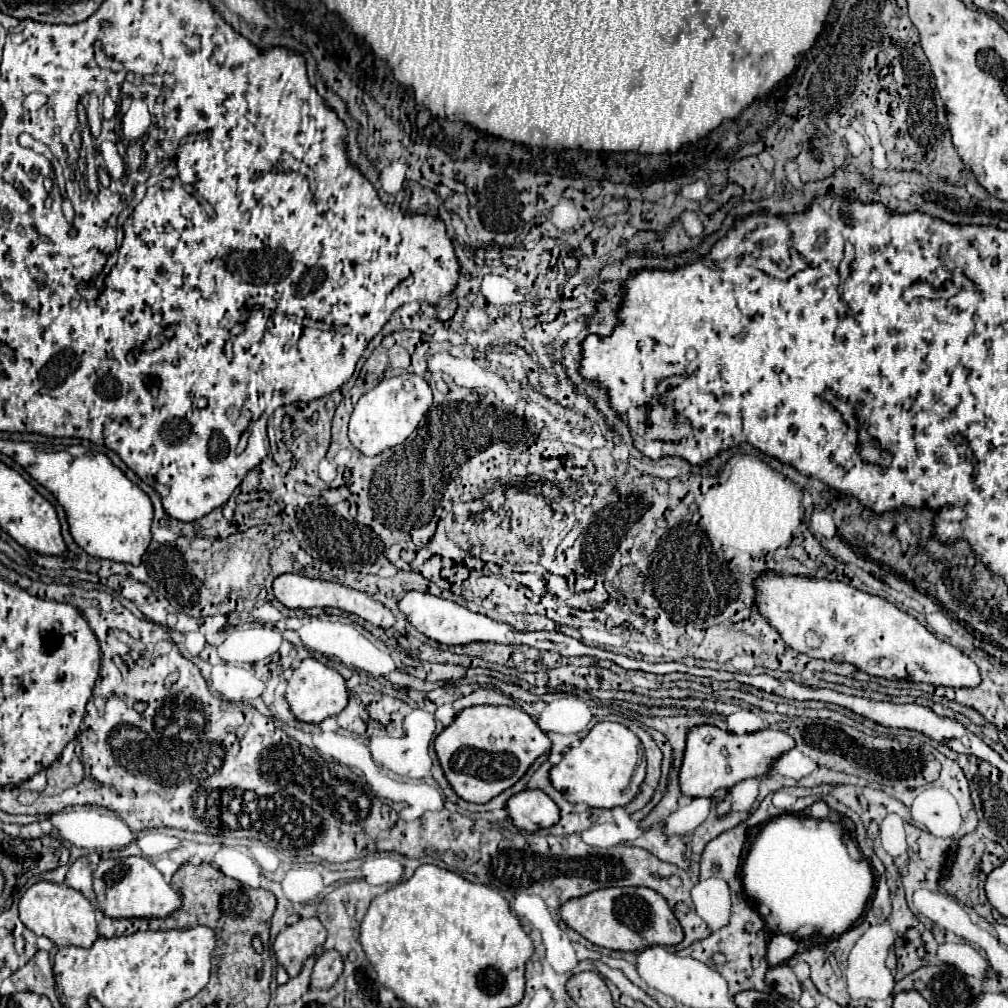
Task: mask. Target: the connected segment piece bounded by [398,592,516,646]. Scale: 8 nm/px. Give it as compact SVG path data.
M408 592L400 602L398 608L406 614L406 618L410 620L410 624L422 632L426 638L436 640L440 644L446 646L464 646L470 642L496 642L496 644L508 644L508 634L516 634L512 630L512 626L496 622L488 616L470 612L468 608L450 602L450 600L442 600L436 598L432 594L422 594L422 592Z

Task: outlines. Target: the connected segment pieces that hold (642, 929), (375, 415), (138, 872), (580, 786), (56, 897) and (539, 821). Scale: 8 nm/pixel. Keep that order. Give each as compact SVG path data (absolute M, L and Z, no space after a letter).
M604 888L604 890L596 890L596 892L582 896L582 898L566 902L560 908L560 916L572 930L582 934L586 940L590 940L596 946L608 948L608 950L638 952L638 950L650 948L650 946L676 946L684 940L684 930L682 930L680 922L676 920L674 912L670 910L668 902L658 892L654 892L650 888Z
M400 374L394 378L384 378L370 392L366 392L354 406L348 438L364 454L376 456L388 448L402 444L420 424L424 414L432 406L432 390L424 378L416 374Z
M142 856L102 860L94 872L94 892L102 912L110 918L166 918L180 908L180 896L156 866Z
M600 722L580 746L570 748L562 762L550 770L552 786L572 804L588 804L592 808L618 808L630 804L638 794L646 778L646 754L644 746L634 732L622 724Z
M36 882L20 898L20 920L36 936L50 938L56 946L82 946L90 948L98 938L98 926L92 904L74 888L54 882Z
M524 790L508 800L506 806L512 822L520 830L536 832L558 822L560 810L556 802L542 790Z

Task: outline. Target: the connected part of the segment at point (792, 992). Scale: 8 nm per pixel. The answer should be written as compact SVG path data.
M780 964L774 968L768 968L766 972L766 984L772 986L778 994L790 998L790 1000L800 1000L802 994L802 984L798 982L796 974L788 964Z

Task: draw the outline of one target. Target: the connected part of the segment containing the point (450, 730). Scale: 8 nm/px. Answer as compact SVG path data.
M472 706L438 734L434 748L454 792L466 802L486 804L512 788L536 758L550 752L552 742L532 716L516 706Z

